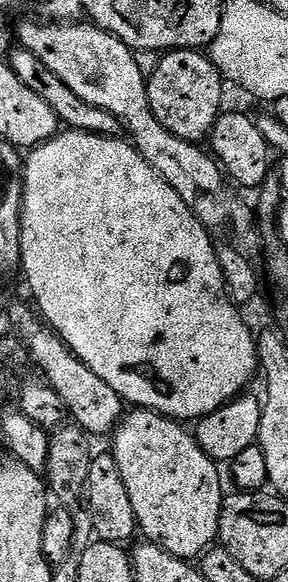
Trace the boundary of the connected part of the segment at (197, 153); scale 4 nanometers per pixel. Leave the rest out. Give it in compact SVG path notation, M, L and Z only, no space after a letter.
M21 22L17 28L17 36L20 47L26 48L47 70L51 70L57 77L67 85L83 102L95 106L99 110L107 110L119 118L126 133L130 132L132 143L135 145L137 152L145 159L155 171L163 177L187 202L187 206L195 214L197 221L210 230L216 228L225 228L228 224L233 224L233 232L237 235L236 243L246 246L253 240L253 220L255 216L252 211L249 212L240 204L239 201L233 200L231 193L225 189L227 185L226 177L223 175L223 169L216 159L204 147L198 146L194 141L184 140L175 134L171 134L155 118L155 114L149 109L149 99L147 98L147 76L141 72L137 65L134 49L128 48L125 43L117 36L105 32L92 22Z

